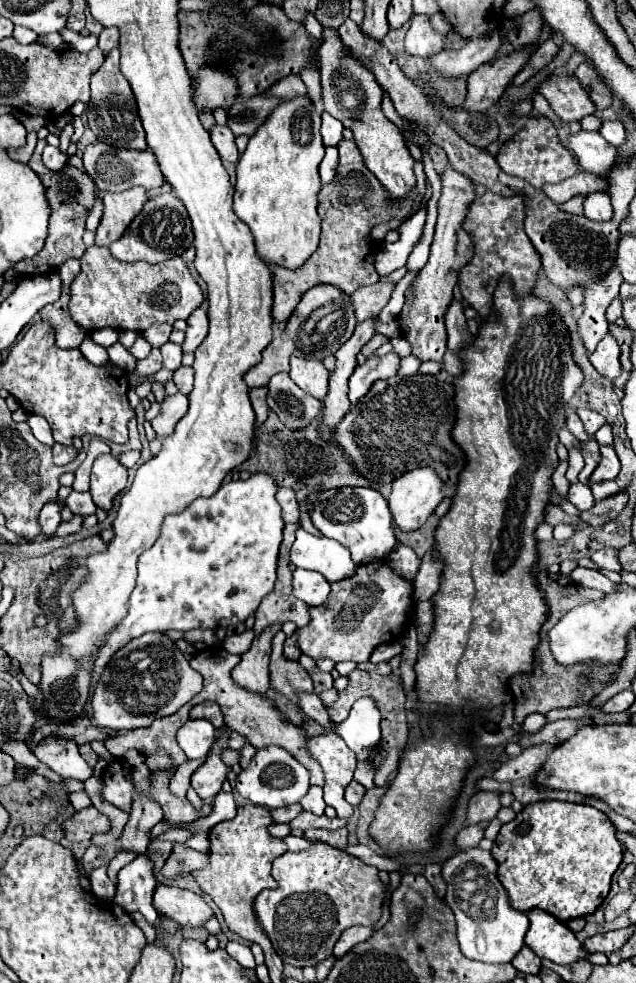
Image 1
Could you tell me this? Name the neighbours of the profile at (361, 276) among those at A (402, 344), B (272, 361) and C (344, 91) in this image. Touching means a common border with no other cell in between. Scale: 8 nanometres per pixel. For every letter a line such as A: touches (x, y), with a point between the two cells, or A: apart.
A: apart
B: touches (313, 287)
C: touches (376, 175)

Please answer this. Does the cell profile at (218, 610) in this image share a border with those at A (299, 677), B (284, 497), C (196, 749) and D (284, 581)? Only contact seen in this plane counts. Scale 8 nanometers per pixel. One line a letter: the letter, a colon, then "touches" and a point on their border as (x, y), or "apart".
A: apart
B: touches (279, 505)
C: apart
D: touches (276, 570)

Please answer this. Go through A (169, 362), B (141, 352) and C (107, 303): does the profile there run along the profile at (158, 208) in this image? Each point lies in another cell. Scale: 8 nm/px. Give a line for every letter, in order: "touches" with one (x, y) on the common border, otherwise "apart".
A: apart
B: apart
C: touches (139, 260)

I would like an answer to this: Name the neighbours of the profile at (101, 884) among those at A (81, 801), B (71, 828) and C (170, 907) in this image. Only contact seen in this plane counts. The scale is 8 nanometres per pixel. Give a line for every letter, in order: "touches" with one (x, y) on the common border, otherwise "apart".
A: apart
B: apart
C: apart

